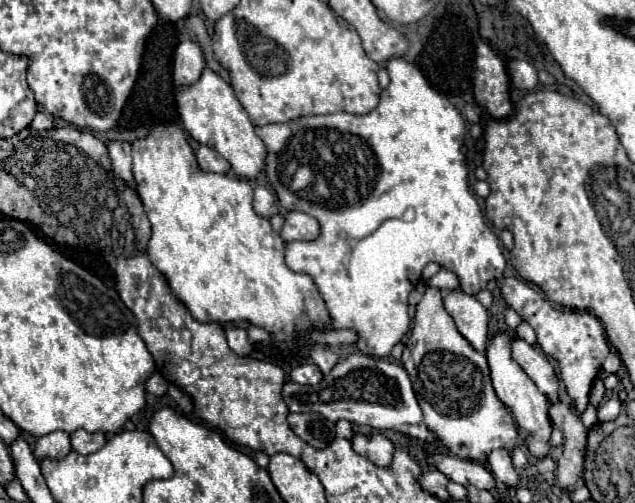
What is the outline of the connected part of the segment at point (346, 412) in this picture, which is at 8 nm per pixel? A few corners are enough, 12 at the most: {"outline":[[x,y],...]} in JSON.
{"outline":[[363,353],[317,385],[287,381],[289,411],[437,443],[401,365]]}

